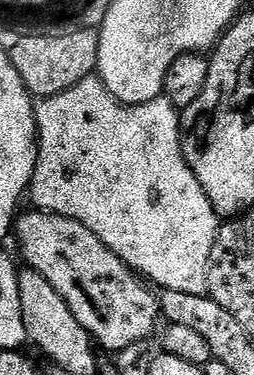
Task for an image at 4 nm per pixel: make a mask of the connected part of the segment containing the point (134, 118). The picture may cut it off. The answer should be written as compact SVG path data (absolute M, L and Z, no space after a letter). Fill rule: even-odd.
M93 75L82 79L82 83L74 83L74 87L70 87L58 95L43 98L35 106L35 110L36 166L30 186L30 198L32 197L33 203L36 204L33 206L45 213L57 213L90 227L90 231L94 231L94 235L98 235L98 239L102 239L102 243L106 243L106 247L110 247L110 251L114 251L114 255L118 255L128 264L129 269L135 271L141 278L147 279L153 286L170 291L182 291L186 295L207 294L210 251L214 251L214 239L218 235L222 221L216 216L214 207L210 207L210 199L206 199L206 191L202 191L202 183L198 183L198 179L194 179L194 171L190 171L190 167L182 155L180 113L176 106L171 105L167 97L163 95L155 97L150 103L123 105L109 95L104 84L100 82L99 76Z

